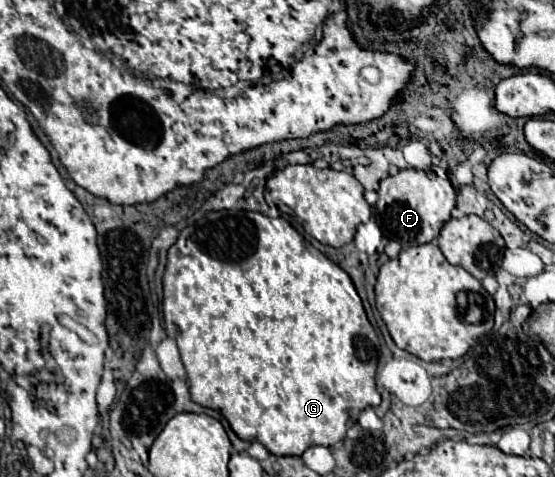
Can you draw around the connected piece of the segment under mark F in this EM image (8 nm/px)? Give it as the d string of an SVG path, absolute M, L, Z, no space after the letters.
M402 169L380 181L378 203L374 205L378 223L386 239L408 245L424 245L438 237L442 225L450 219L456 205L456 191L448 178L440 178L433 171Z

